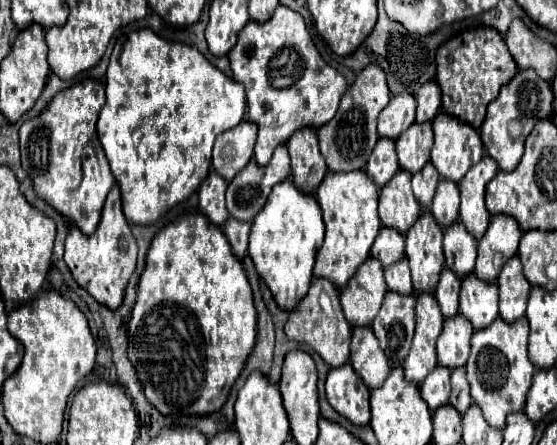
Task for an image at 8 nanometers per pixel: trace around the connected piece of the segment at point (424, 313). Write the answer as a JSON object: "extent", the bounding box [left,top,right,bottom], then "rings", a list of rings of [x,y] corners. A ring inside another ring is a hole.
{"extent":[403,292,443,384],"rings":[[[427,292],[417,294],[415,320],[417,320],[417,328],[415,328],[409,356],[403,362],[403,370],[407,380],[421,384],[423,378],[433,370],[433,366],[437,366],[435,342],[443,328],[443,314],[433,294]]]}

